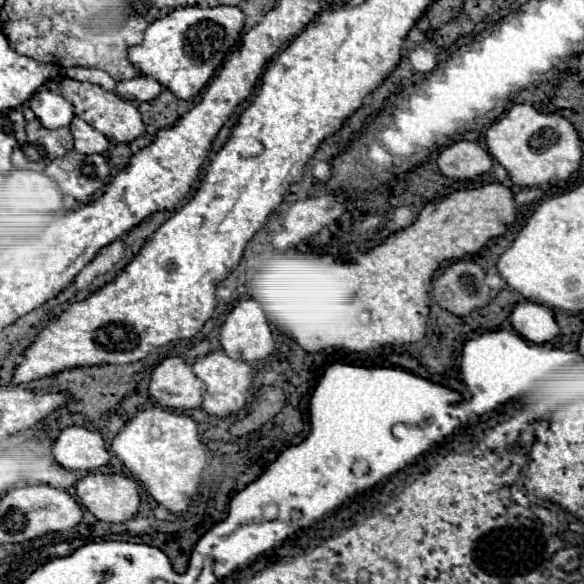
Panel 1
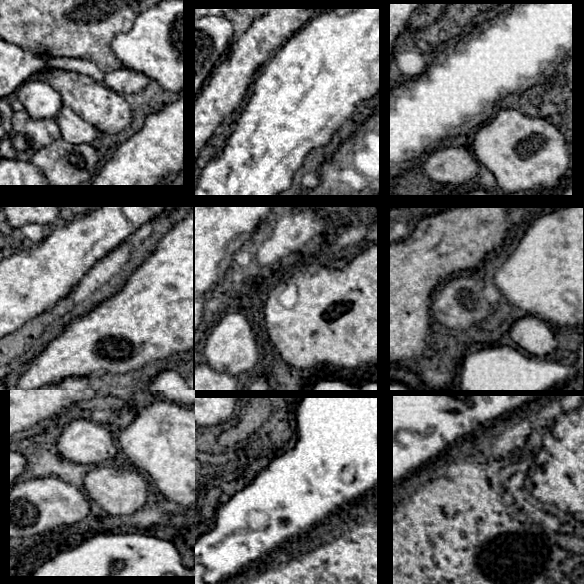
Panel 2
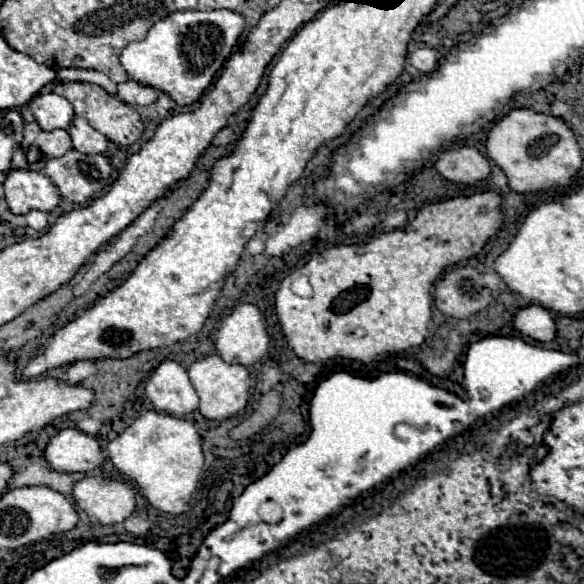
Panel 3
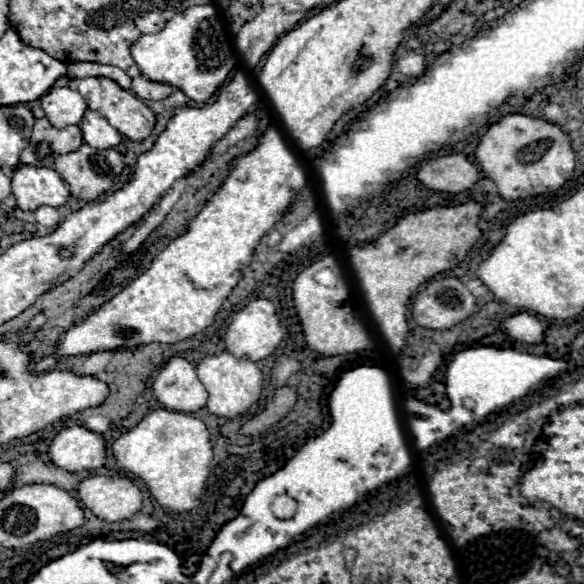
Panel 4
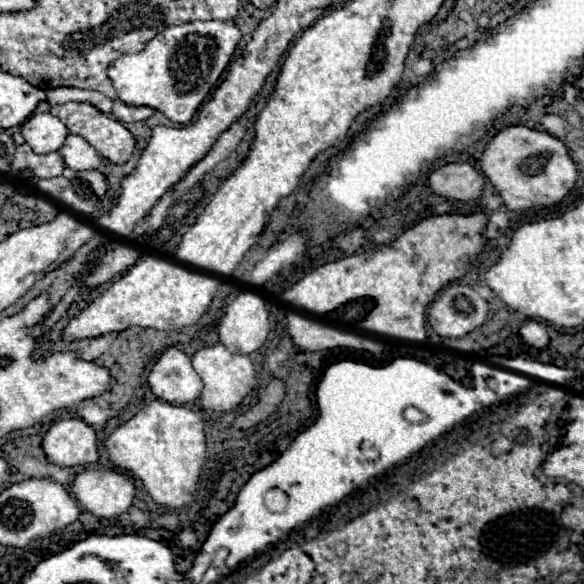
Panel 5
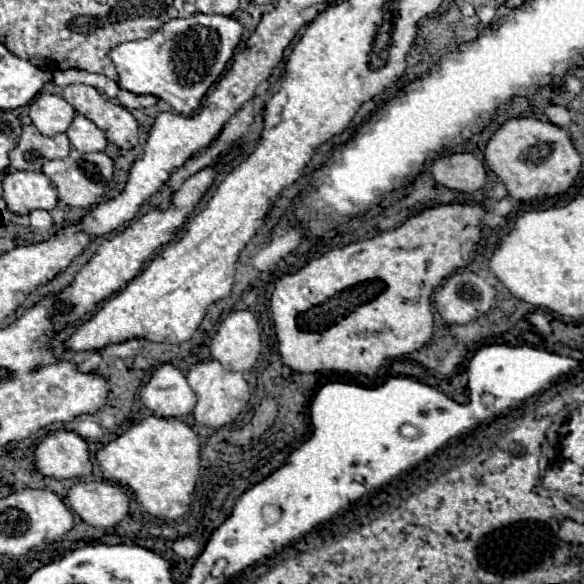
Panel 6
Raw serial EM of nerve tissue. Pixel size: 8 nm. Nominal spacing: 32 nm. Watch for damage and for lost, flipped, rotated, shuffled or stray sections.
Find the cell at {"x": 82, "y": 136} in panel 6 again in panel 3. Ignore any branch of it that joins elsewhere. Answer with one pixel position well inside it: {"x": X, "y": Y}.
{"x": 85, "y": 139}

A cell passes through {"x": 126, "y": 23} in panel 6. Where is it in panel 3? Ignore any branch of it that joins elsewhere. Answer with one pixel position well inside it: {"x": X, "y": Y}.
{"x": 82, "y": 12}

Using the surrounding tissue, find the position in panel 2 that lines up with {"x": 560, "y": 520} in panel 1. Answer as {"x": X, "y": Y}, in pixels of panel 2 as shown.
{"x": 563, "y": 527}

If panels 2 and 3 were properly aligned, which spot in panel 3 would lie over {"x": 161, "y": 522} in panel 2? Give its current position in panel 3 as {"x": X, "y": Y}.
{"x": 152, "y": 530}

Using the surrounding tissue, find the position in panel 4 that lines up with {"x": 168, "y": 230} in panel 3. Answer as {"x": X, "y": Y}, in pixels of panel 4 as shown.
{"x": 179, "y": 225}

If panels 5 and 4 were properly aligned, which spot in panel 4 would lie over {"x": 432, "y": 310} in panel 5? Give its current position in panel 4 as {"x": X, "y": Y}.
{"x": 416, "y": 304}

